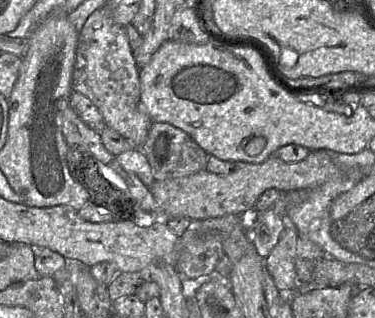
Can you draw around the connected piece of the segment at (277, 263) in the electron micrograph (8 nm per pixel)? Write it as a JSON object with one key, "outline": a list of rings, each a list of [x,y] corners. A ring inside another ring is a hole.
{"outline":[[[282,216],[285,228],[276,246],[264,258],[266,270],[270,274],[277,290],[285,295],[285,300],[297,293],[297,276],[294,268],[298,232],[295,225]]]}

